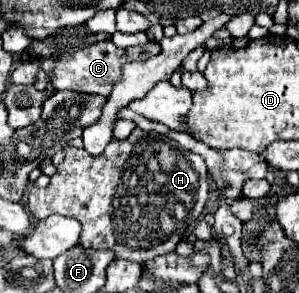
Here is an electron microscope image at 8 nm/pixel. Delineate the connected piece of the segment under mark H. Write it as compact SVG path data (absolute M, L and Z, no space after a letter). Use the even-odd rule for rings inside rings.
M136 127L136 129L130 133L130 137L126 137L126 139L112 139L112 141L108 143L106 151L104 151L102 155L98 155L98 157L86 153L86 149L76 149L76 147L72 147L72 145L64 147L64 153L66 153L66 157L64 157L64 161L58 165L56 173L52 175L50 185L44 187L44 189L38 189L38 187L32 187L32 189L30 189L30 193L28 193L28 209L30 209L30 213L32 213L36 219L46 219L48 215L54 215L54 213L76 217L76 219L82 223L82 235L80 235L80 245L82 245L82 247L114 249L118 259L128 259L128 261L150 261L150 259L154 259L154 257L158 257L158 255L166 255L166 253L174 251L176 243L178 243L178 241L184 237L184 233L186 233L188 229L192 229L192 225L196 223L196 217L202 215L204 203L206 203L206 199L208 199L206 163L204 163L204 159L202 159L198 153L182 151L180 145L178 145L174 139L166 137L166 135L160 135L160 133L156 133L156 131L146 133L146 131L142 131L140 127ZM166 217L170 217L170 231L160 231L160 223L166 221Z

